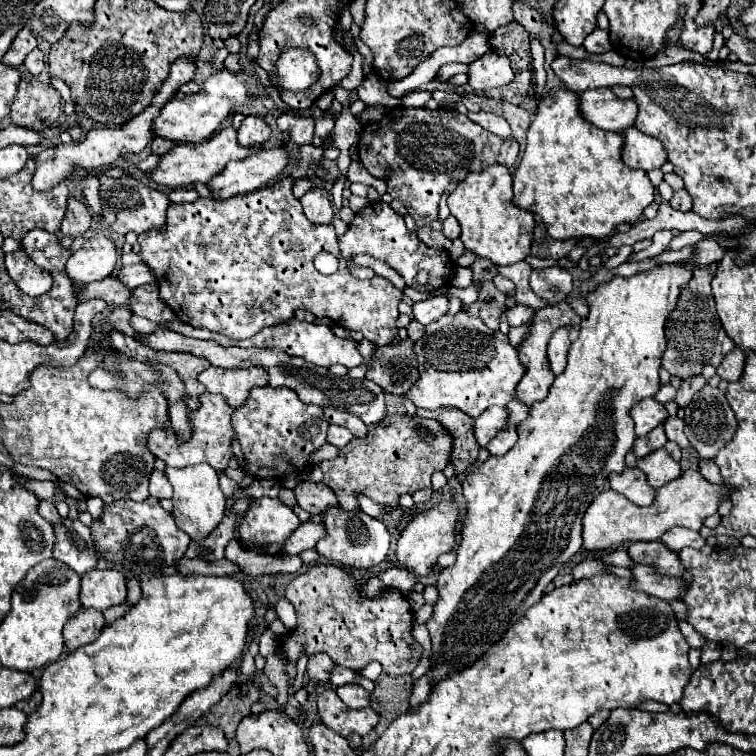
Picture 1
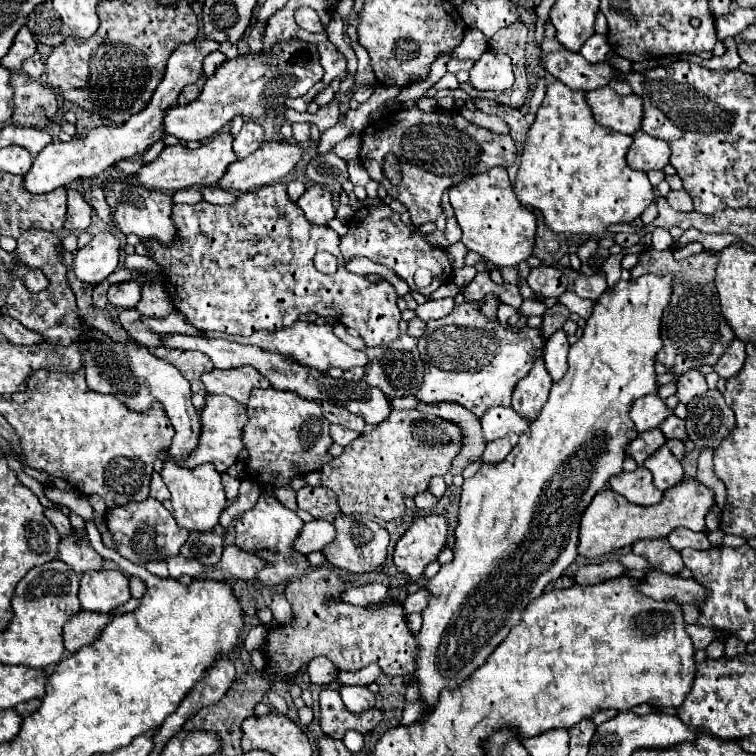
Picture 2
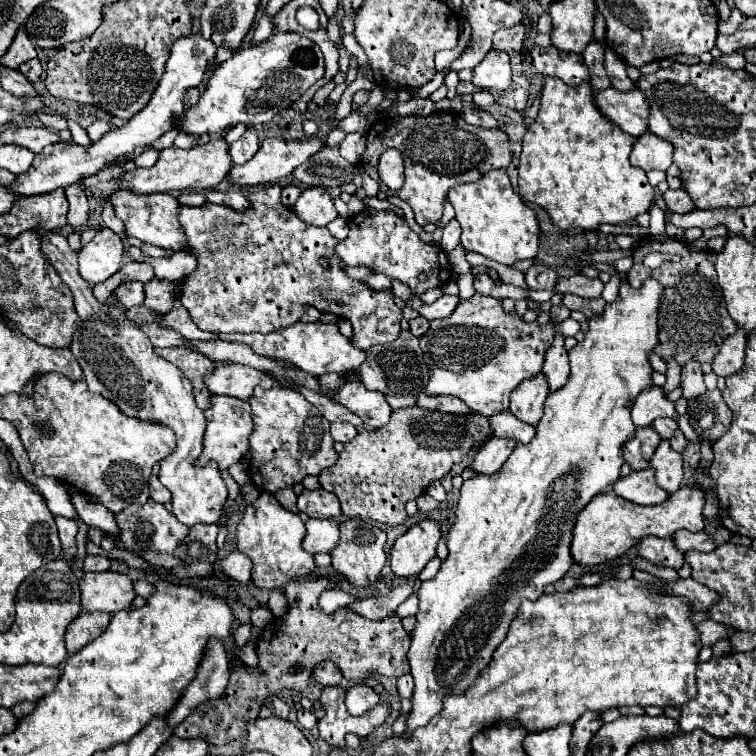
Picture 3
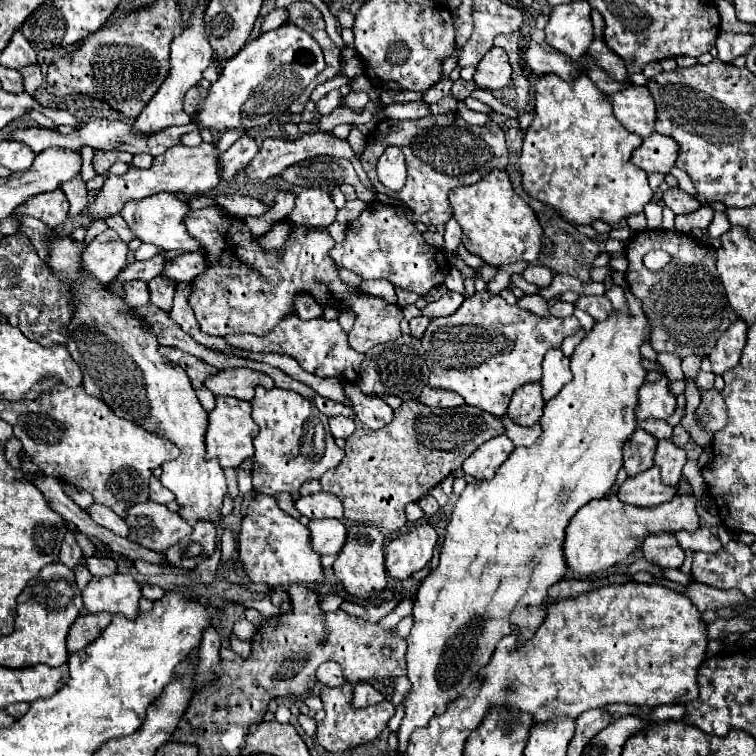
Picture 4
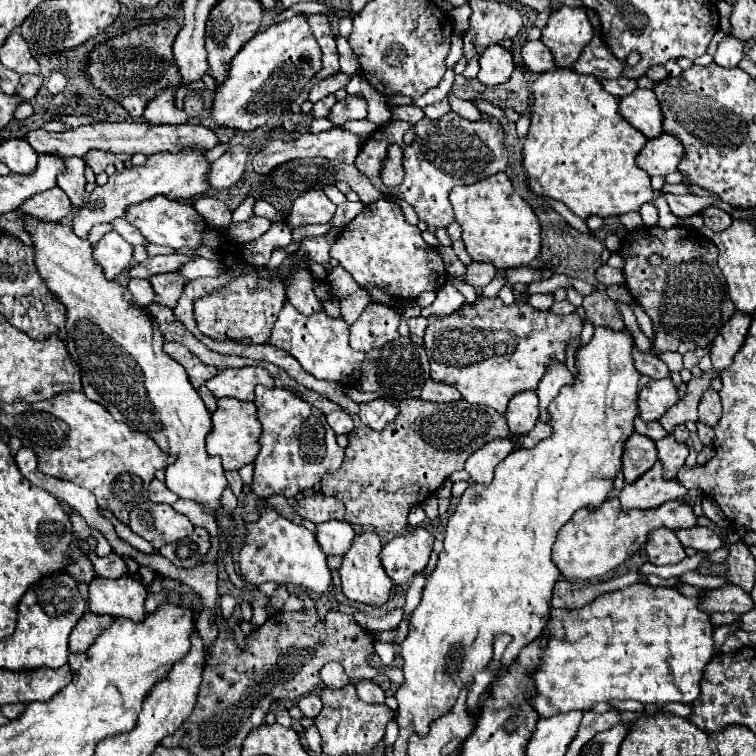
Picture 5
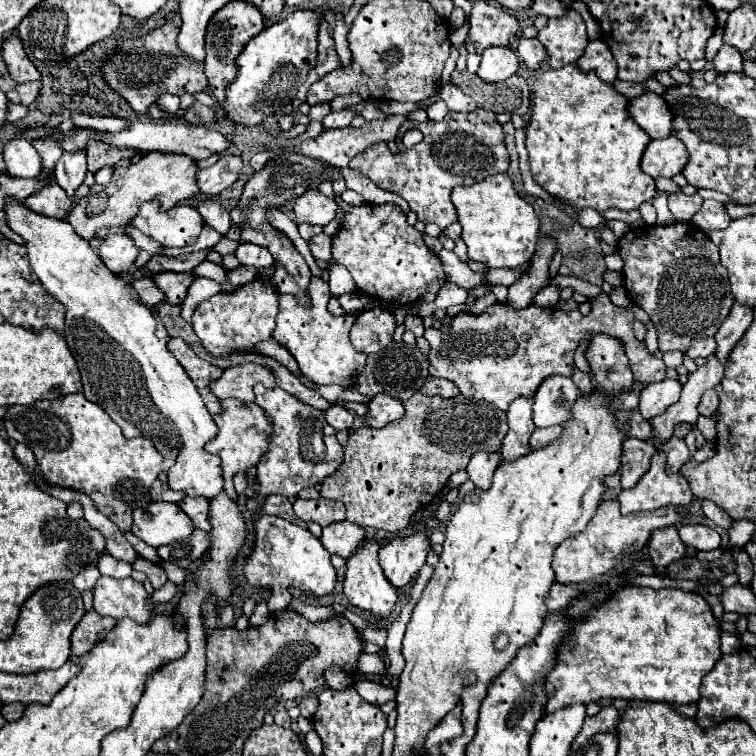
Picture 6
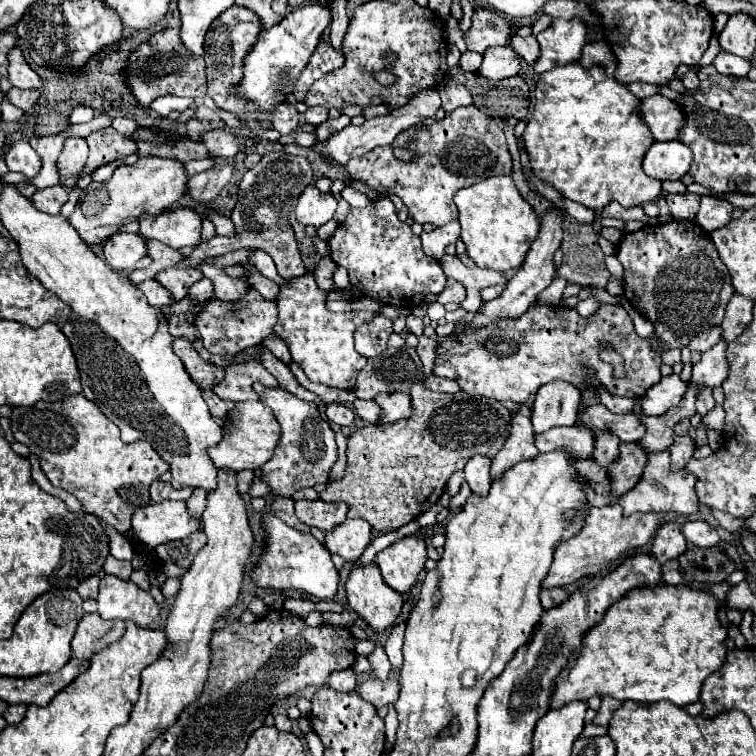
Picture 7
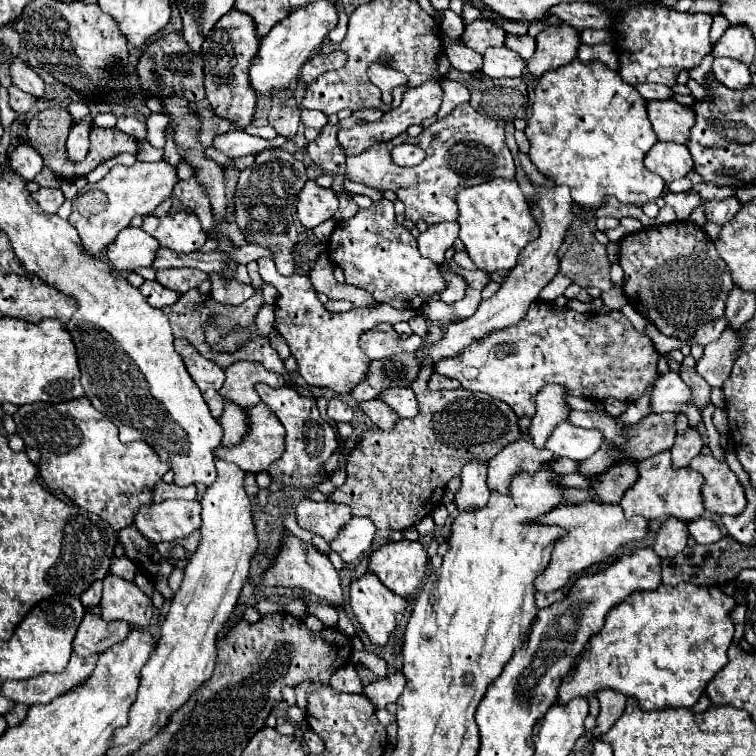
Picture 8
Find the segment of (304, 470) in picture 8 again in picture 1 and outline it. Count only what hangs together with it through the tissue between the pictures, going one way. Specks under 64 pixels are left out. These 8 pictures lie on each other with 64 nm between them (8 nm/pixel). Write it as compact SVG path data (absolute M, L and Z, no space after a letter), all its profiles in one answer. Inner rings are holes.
M270 384L262 388L252 388L248 394L248 400L234 410L232 414L232 428L234 434L242 446L244 452L244 470L256 478L280 478L292 468L306 468L310 452L318 450L326 444L326 428L328 422L324 420L322 408L316 408L312 404L304 404L296 392L290 388L272 388Z

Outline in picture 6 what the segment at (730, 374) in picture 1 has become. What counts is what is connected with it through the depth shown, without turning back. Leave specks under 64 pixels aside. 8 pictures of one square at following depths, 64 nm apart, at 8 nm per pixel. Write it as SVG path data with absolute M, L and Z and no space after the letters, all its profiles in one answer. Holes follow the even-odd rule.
M734 302L728 318L722 322L718 334L714 336L716 338L716 344L718 344L714 356L722 364L728 362L728 356L730 356L732 348L738 344L738 340L744 336L744 332L748 330L750 324L752 324L752 308Z

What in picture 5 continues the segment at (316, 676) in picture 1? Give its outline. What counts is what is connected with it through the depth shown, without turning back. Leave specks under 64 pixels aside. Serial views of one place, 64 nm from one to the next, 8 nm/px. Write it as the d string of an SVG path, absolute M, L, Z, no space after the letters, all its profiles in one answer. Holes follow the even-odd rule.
M328 662L322 670L320 670L320 678L328 688L342 688L346 686L350 680L344 674L344 668L340 668L340 664L336 662Z

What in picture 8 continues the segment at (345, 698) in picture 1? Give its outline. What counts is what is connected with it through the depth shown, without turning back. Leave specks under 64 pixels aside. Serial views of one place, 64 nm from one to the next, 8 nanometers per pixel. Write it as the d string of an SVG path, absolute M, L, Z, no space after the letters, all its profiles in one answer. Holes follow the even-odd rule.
M396 672L382 680L366 684L362 696L372 700L374 708L386 708L386 704L392 704L398 700L398 696L404 690L404 684L406 684L406 678L402 676L402 672Z

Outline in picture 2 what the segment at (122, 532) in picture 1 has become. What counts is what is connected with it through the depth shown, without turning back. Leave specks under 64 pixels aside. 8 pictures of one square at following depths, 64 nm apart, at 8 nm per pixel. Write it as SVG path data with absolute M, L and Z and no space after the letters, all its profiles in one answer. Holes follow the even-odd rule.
M156 498L110 508L106 512L106 526L112 534L114 550L120 556L124 556L132 562L138 562L138 564L144 564L150 560L164 562L170 556L178 556L180 546L184 546L188 540L188 532L176 524L174 516Z

